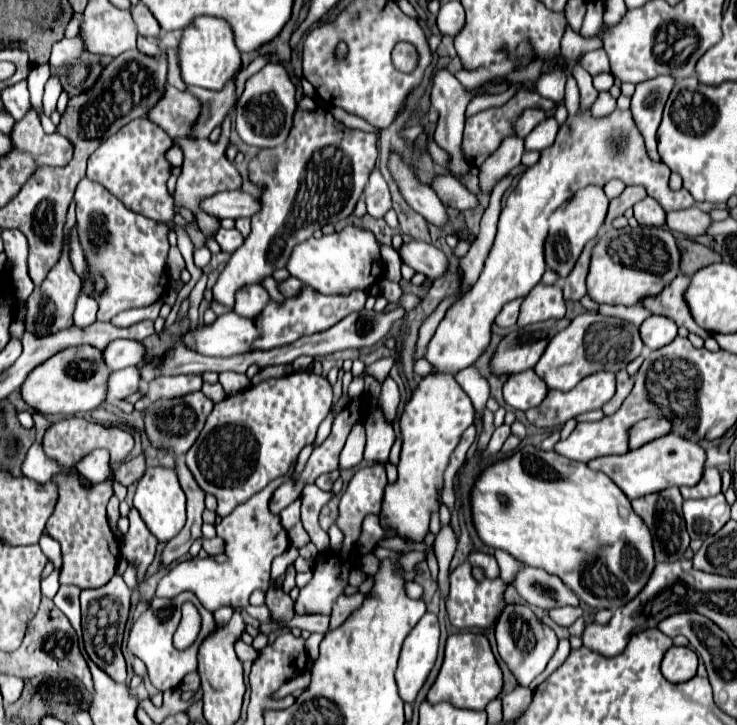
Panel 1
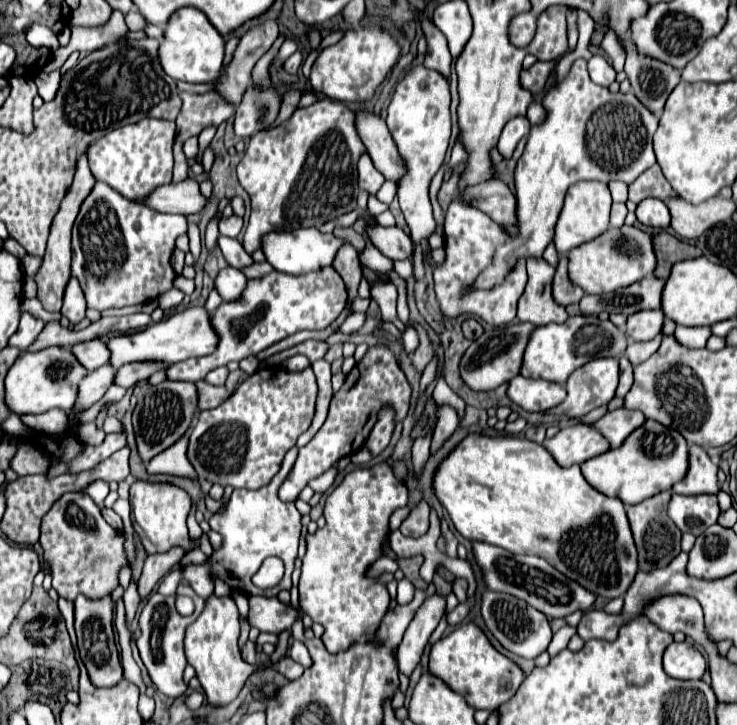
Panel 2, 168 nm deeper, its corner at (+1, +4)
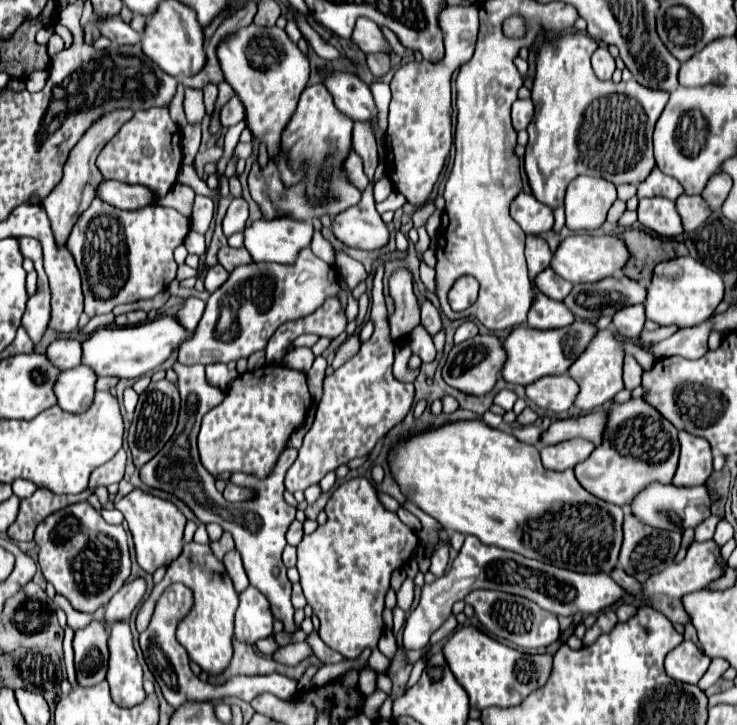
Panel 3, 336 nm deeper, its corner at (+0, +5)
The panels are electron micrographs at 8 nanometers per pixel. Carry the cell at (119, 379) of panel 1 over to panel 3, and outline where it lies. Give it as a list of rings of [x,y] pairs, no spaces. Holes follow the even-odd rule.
[[[88,365],[62,371],[56,381],[58,407],[68,413],[84,413],[94,403],[98,375]]]

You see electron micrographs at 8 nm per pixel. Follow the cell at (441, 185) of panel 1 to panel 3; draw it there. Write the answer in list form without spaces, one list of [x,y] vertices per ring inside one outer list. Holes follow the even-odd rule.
[[[518,193],[510,205],[512,219],[522,227],[528,235],[540,235],[550,231],[554,225],[554,215],[546,205],[540,205],[532,195]]]

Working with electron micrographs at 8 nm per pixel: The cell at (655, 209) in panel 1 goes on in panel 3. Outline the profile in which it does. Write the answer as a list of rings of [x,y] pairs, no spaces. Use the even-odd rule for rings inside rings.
[[[662,197],[640,199],[638,221],[646,229],[656,231],[662,237],[676,237],[676,235],[684,233],[682,223],[680,223],[680,215],[676,213],[674,203],[668,199],[662,199]]]

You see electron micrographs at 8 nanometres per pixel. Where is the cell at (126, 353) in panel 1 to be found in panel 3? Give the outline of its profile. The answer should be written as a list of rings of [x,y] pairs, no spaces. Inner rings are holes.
[[[66,337],[66,339],[56,339],[48,349],[46,355],[58,369],[74,369],[82,363],[82,341]]]

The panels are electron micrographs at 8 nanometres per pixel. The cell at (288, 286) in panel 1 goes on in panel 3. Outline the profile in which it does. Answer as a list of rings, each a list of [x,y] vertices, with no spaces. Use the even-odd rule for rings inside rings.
[[[222,247],[218,251],[218,261],[224,265],[228,271],[234,271],[240,265],[252,263],[252,255],[248,255],[246,249],[232,249],[232,247]]]

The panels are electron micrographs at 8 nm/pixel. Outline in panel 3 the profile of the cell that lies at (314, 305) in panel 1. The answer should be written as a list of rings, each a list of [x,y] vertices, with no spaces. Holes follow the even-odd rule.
[[[310,249],[300,253],[296,265],[240,265],[230,279],[210,295],[206,311],[196,327],[196,337],[178,349],[182,365],[230,363],[266,347],[272,333],[294,319],[314,313],[328,297],[338,297],[338,271]]]

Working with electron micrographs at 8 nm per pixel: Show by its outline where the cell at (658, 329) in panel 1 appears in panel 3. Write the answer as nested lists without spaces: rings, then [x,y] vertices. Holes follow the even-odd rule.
[[[632,305],[628,309],[620,309],[620,313],[614,315],[612,319],[612,327],[624,335],[624,337],[638,337],[644,329],[646,323],[646,315],[644,315],[644,305]]]

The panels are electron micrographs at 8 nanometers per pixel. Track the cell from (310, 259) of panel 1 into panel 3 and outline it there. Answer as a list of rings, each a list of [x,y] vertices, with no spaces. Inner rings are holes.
[[[276,217],[276,219],[258,219],[250,227],[244,229],[244,243],[250,251],[252,259],[258,263],[280,263],[292,265],[298,259],[298,253],[312,243],[312,223],[292,221],[290,217]]]

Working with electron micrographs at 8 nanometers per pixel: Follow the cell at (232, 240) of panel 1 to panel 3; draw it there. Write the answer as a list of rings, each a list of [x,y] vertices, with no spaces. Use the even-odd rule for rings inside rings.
[[[232,199],[226,217],[222,221],[224,235],[230,237],[232,233],[244,231],[246,229],[246,219],[248,219],[248,203],[244,199]]]

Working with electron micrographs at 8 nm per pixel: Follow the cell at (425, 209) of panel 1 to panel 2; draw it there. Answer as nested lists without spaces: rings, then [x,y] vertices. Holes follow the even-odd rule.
[[[357,110],[355,124],[359,128],[359,138],[365,144],[365,150],[371,156],[377,170],[387,180],[399,182],[399,178],[405,174],[405,166],[393,144],[389,128],[385,126],[385,120],[375,112]]]

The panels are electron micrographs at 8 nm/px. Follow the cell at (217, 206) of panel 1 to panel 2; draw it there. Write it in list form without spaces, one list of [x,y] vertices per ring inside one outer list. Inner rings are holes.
[[[187,178],[183,182],[175,182],[175,184],[171,182],[159,186],[157,190],[153,190],[153,194],[143,198],[141,204],[165,214],[189,216],[189,214],[197,214],[207,204],[207,198],[201,196],[199,184],[193,178]]]

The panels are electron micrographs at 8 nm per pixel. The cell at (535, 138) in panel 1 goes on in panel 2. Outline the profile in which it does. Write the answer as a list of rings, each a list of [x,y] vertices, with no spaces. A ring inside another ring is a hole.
[[[535,98],[535,100],[533,100],[531,108],[527,110],[527,118],[529,118],[531,124],[539,124],[539,122],[545,118],[545,110],[543,110],[543,106],[541,106],[541,98]]]

